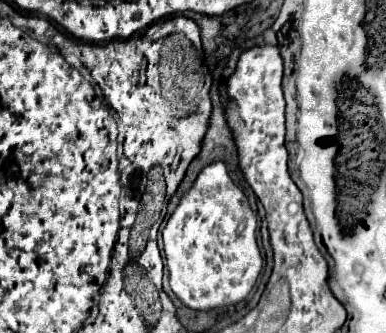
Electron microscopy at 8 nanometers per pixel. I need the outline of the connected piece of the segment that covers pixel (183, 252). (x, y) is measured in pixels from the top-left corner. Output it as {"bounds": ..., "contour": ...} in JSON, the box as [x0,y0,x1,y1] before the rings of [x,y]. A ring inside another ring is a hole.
{"bounds":[163,163,263,311],"contour":[[[223,163],[207,165],[195,179],[193,187],[181,197],[177,209],[163,229],[163,253],[169,269],[171,291],[183,305],[195,311],[209,311],[243,301],[263,269],[263,257],[257,247],[257,213],[251,211],[245,193],[231,181]]]}

